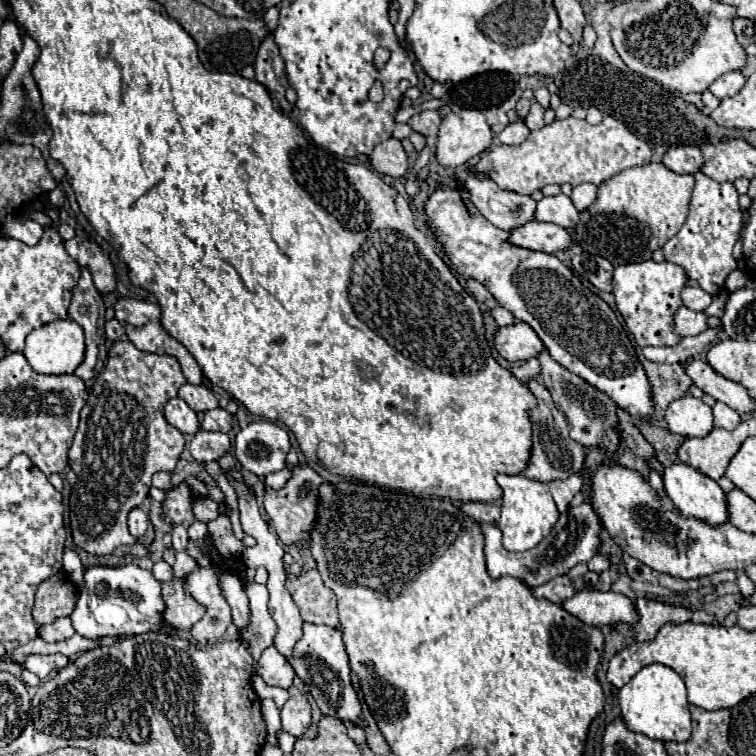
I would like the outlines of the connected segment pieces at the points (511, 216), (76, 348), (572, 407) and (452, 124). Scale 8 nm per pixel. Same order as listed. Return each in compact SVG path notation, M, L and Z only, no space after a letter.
M467 177L465 187L469 189L473 205L479 213L499 229L513 229L527 221L533 221L535 201L529 195L517 195L499 189L491 179Z
M59 319L49 325L43 325L39 329L33 329L33 333L27 335L25 339L25 349L23 355L27 357L29 365L43 375L61 375L61 373L73 373L83 357L85 357L85 337L83 329L69 319Z
M539 353L537 359L541 365L541 377L545 381L545 387L549 389L557 409L565 415L571 437L585 447L597 445L597 447L613 453L619 445L619 433L615 427L617 425L617 413L615 413L617 405L605 393L601 393L601 391L593 389L589 383L585 383L579 375L567 371L563 365L553 361L549 357L549 353Z
M477 109L453 111L443 117L437 141L437 161L443 167L465 167L473 157L491 147L493 133Z

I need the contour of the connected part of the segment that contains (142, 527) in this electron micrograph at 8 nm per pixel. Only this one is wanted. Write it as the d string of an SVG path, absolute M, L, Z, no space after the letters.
M133 509L129 513L129 533L135 537L135 539L141 539L147 531L147 525L149 525L149 517L147 513L143 513L141 509Z

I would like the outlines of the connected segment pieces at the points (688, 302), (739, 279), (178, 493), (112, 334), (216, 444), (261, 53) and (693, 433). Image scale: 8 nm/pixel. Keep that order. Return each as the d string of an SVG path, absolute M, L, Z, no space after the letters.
M687 285L683 291L681 291L681 301L683 301L683 305L687 307L687 309L691 309L691 311L703 311L709 303L711 303L711 295L709 293L705 293L703 289L699 289L699 287L691 287L691 285Z
M735 269L729 277L727 277L727 291L737 291L741 287L747 285L747 275L741 271L741 269Z
M181 483L175 489L171 489L167 493L167 501L163 503L165 521L189 527L195 521L195 517L191 513L191 499L193 499L193 493L189 491L189 487L185 483Z
M111 319L111 321L105 323L105 333L107 333L109 341L117 341L117 339L121 339L125 335L125 329L117 319Z
M199 429L189 443L189 451L197 461L211 463L219 459L223 453L231 451L231 443L225 433L209 433Z
M267 35L257 51L255 59L255 79L265 85L271 95L281 103L281 109L285 113L291 113L291 105L285 99L285 89L289 87L289 81L285 77L285 61L279 55L279 49L271 35Z
M681 397L669 403L665 423L671 433L683 437L705 437L713 429L711 407L695 397Z

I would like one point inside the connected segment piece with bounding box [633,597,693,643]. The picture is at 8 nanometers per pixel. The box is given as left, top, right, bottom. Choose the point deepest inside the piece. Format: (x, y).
(653, 615)

